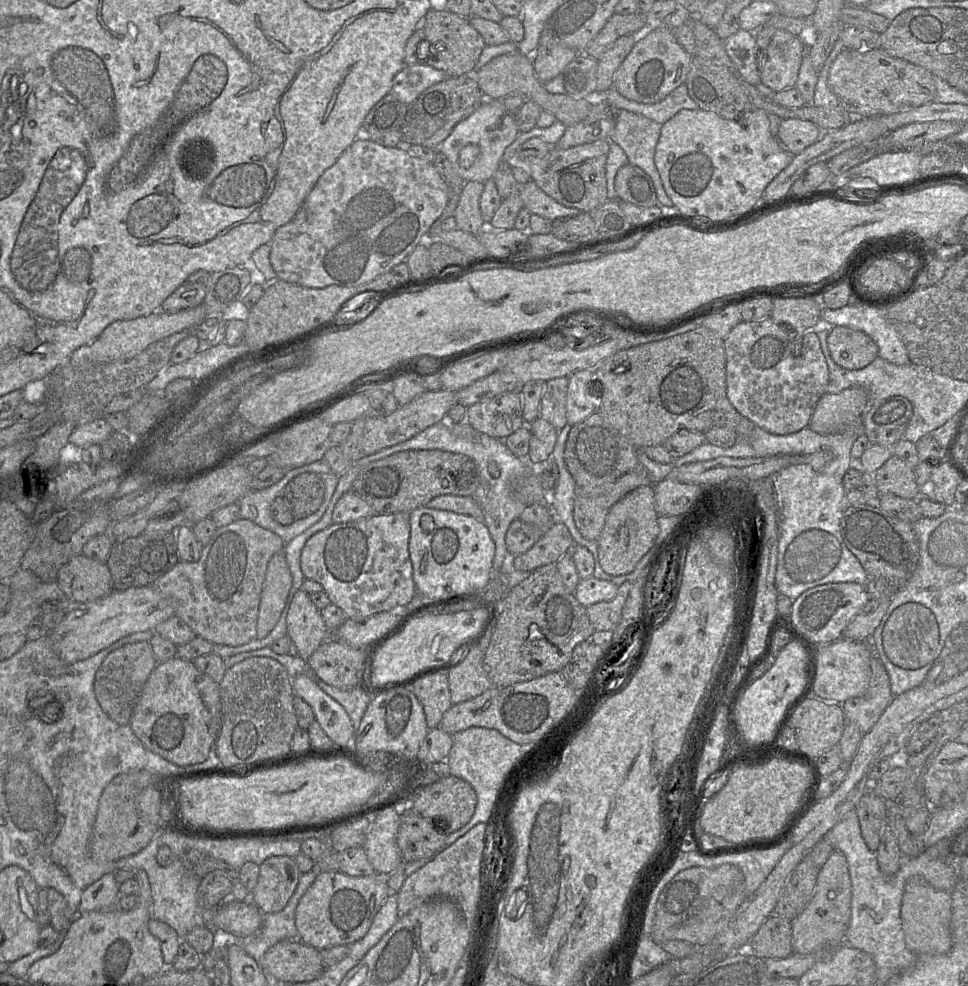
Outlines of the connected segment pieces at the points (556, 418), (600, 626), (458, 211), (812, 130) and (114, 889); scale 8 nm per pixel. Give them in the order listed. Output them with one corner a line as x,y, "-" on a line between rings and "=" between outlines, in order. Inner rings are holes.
568,377
549,380
540,404
540,417
561,430
568,422
566,416
566,393
=
624,582
618,587
614,599
595,603
586,608
589,620
595,631
614,631
622,618
622,609
631,586
631,582
=
465,182
454,212
457,228
464,232
478,235
486,225
481,218
479,201
484,183
=
798,118
782,119
779,143
792,155
798,155
813,145
822,135
822,130
813,122
=
105,874
82,892
78,913
111,910
118,899
119,884
116,882
114,874

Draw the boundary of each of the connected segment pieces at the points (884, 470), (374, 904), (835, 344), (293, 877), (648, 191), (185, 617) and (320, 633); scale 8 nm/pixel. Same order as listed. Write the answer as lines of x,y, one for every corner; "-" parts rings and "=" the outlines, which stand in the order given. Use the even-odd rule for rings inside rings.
892,455
875,473
879,494
893,494
906,499
919,499
914,468
=
321,871
300,899
295,911
298,939
318,950
351,944
368,932
374,917
390,895
384,876
351,877
339,871
=
833,326
827,343
833,361
847,370
862,369
878,357
875,341
864,332
847,326
=
274,856
259,866
257,884
251,892
254,903
263,914
282,911
295,892
301,873
295,859
=
630,163
621,167
614,182
617,198
640,207
658,205
656,190
649,175
=
238,519
216,529
210,542
203,546
197,562
177,563
154,585
161,593
175,600
175,616
182,619
196,634
214,645
241,646
257,638
260,595
270,559
285,547
277,534
254,522
=
298,590
287,615
287,636
295,645
298,655
308,660
317,648
329,638
330,631
310,595

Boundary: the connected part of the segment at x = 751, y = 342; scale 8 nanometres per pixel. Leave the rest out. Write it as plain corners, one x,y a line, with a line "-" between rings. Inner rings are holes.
771,317
755,322
742,321
724,339
724,348
726,394
738,413
755,426
776,435
788,435
808,427
815,406
826,393
829,382
828,365
815,332
807,331
800,337
791,328
774,322

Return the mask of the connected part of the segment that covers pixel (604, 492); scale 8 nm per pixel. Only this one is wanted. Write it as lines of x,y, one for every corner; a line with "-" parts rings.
599,411
572,425
564,461
575,483
573,518
580,534
597,541
611,507
632,490
651,485
646,469
639,461
637,448
624,438

